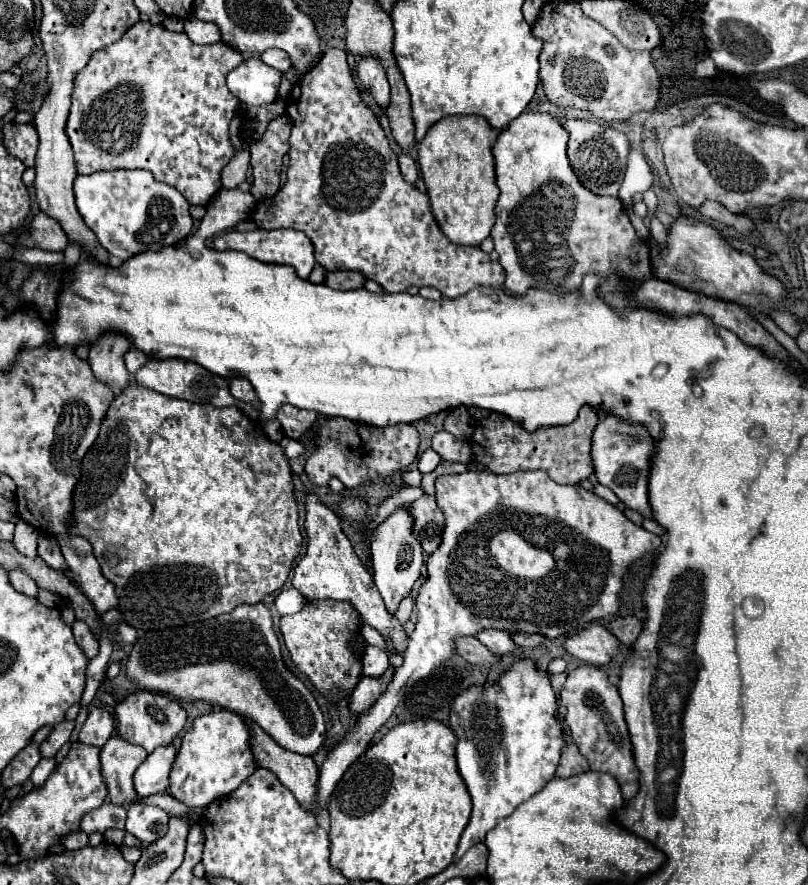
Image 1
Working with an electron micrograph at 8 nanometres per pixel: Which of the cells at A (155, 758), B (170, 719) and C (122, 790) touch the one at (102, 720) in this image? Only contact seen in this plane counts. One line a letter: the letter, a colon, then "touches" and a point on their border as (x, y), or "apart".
A: apart
B: touches (113, 721)
C: touches (107, 740)

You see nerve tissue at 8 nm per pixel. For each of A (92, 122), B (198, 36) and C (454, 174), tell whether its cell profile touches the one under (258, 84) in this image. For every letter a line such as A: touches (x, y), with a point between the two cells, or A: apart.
A: touches (229, 88)
B: apart
C: apart

